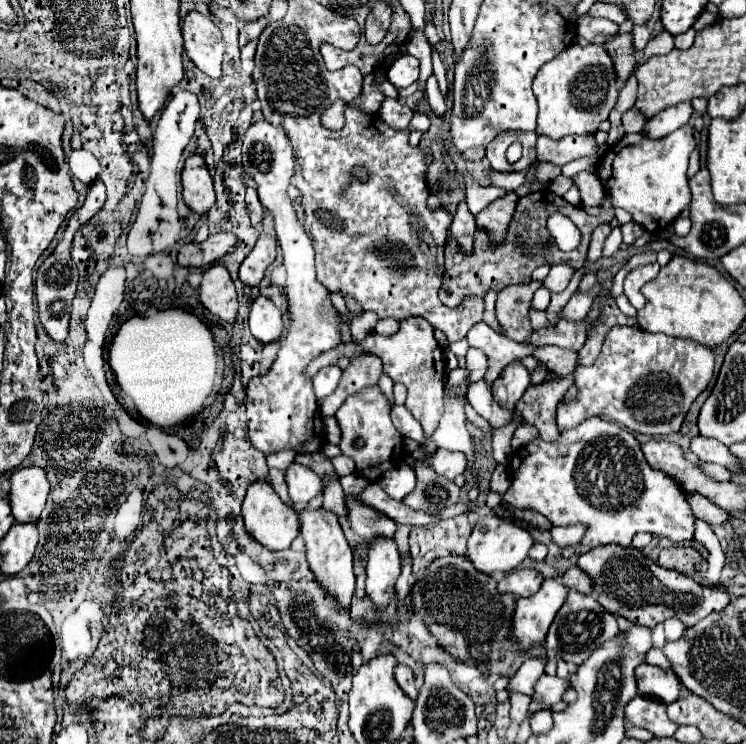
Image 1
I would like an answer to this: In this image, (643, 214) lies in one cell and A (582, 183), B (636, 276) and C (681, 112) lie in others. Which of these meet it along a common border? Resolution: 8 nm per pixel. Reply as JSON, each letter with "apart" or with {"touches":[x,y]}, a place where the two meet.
{"A":{"touches":[601,182]},"B":"apart","C":{"touches":[664,135]}}

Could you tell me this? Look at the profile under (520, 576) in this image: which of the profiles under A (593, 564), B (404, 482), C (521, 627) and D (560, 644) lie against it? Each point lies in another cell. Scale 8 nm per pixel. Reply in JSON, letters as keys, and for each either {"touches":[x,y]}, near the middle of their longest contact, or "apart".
{"A":"apart","B":"apart","C":{"touches":[533,593]},"D":"apart"}

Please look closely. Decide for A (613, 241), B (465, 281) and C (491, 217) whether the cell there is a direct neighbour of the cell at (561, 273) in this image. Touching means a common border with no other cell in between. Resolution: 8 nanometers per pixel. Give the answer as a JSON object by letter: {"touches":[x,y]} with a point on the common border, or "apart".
{"A":"apart","B":{"touches":[565,263]},"C":"apart"}

